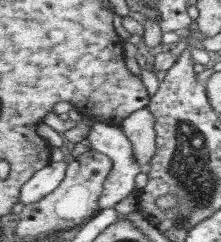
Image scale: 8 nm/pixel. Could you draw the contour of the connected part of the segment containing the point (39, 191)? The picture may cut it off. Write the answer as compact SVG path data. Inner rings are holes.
M64 157L61 161L50 161L43 169L35 172L23 185L19 195L19 202L24 205L37 202L45 195L51 193L65 177L67 166L73 160L72 157Z

